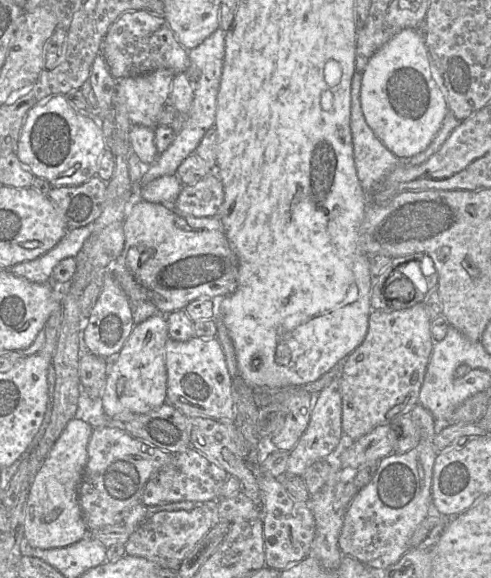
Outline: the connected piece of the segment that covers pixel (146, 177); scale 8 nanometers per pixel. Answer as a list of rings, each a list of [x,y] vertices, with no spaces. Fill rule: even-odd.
[[[218,28],[196,48],[188,50],[190,65],[195,65],[199,70],[199,79],[193,84],[194,98],[189,114],[186,117],[184,127],[177,134],[171,145],[156,160],[147,166],[146,171],[139,180],[141,187],[149,182],[166,175],[175,175],[179,165],[191,154],[193,154],[205,133],[215,127],[217,110],[217,97],[222,78],[225,38],[227,31]]]

